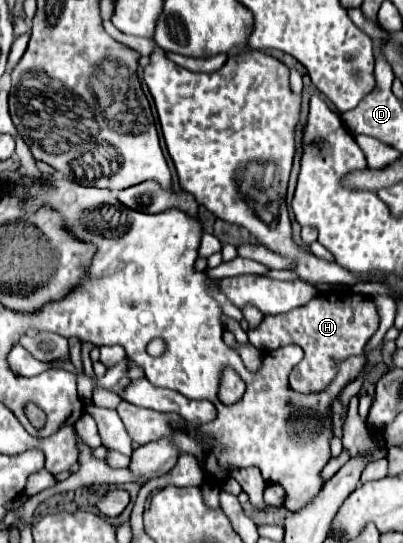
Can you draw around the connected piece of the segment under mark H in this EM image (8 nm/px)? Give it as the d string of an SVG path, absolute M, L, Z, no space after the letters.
M346 292L346 296L320 294L310 304L276 316L264 316L260 326L248 330L250 344L264 350L296 344L304 350L304 360L292 370L290 386L302 394L318 394L328 388L338 372L338 364L350 356L360 356L366 342L378 330L378 310L368 296Z

